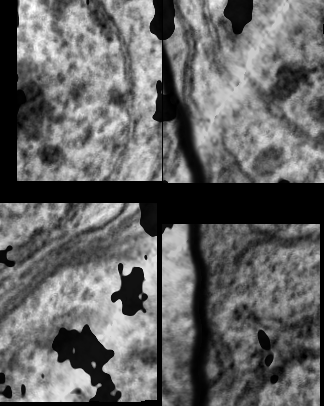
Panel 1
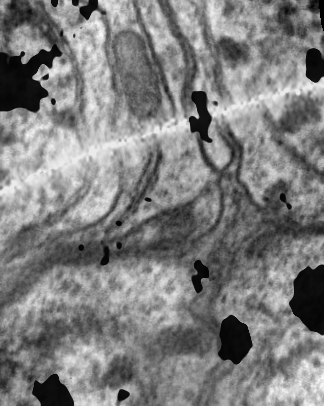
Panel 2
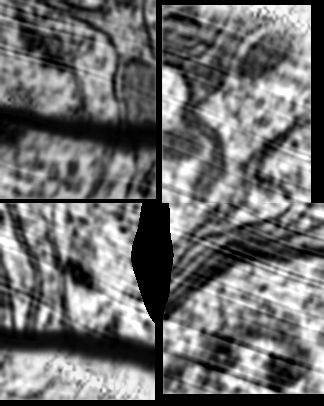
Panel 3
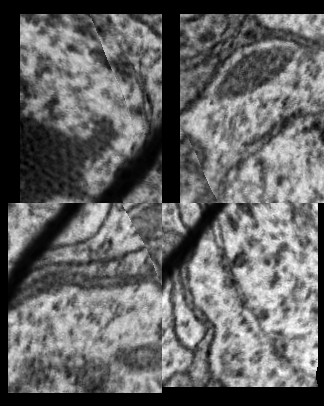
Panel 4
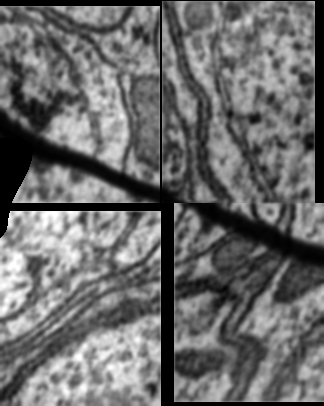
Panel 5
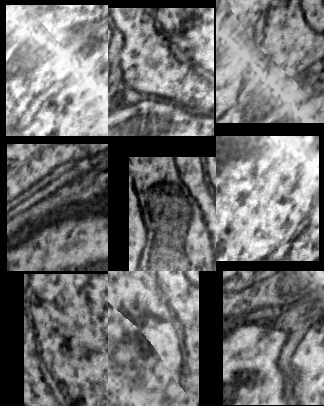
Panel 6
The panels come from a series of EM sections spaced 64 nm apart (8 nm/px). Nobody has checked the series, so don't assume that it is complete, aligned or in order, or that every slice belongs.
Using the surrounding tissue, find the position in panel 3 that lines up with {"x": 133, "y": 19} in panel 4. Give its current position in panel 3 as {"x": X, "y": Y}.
{"x": 69, "y": 18}

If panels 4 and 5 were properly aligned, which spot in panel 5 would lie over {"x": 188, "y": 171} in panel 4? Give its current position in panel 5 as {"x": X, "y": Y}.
{"x": 245, "y": 340}

